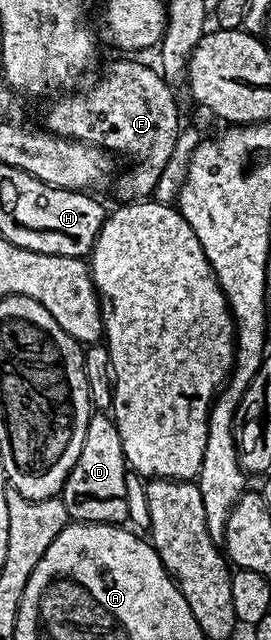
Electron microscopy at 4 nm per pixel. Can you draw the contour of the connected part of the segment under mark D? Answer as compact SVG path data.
M106 414L91 415L88 430L84 434L84 446L80 446L80 458L76 458L76 466L72 466L60 493L71 521L80 524L121 525L128 516L125 498L127 471L120 430L114 425L113 419Z

